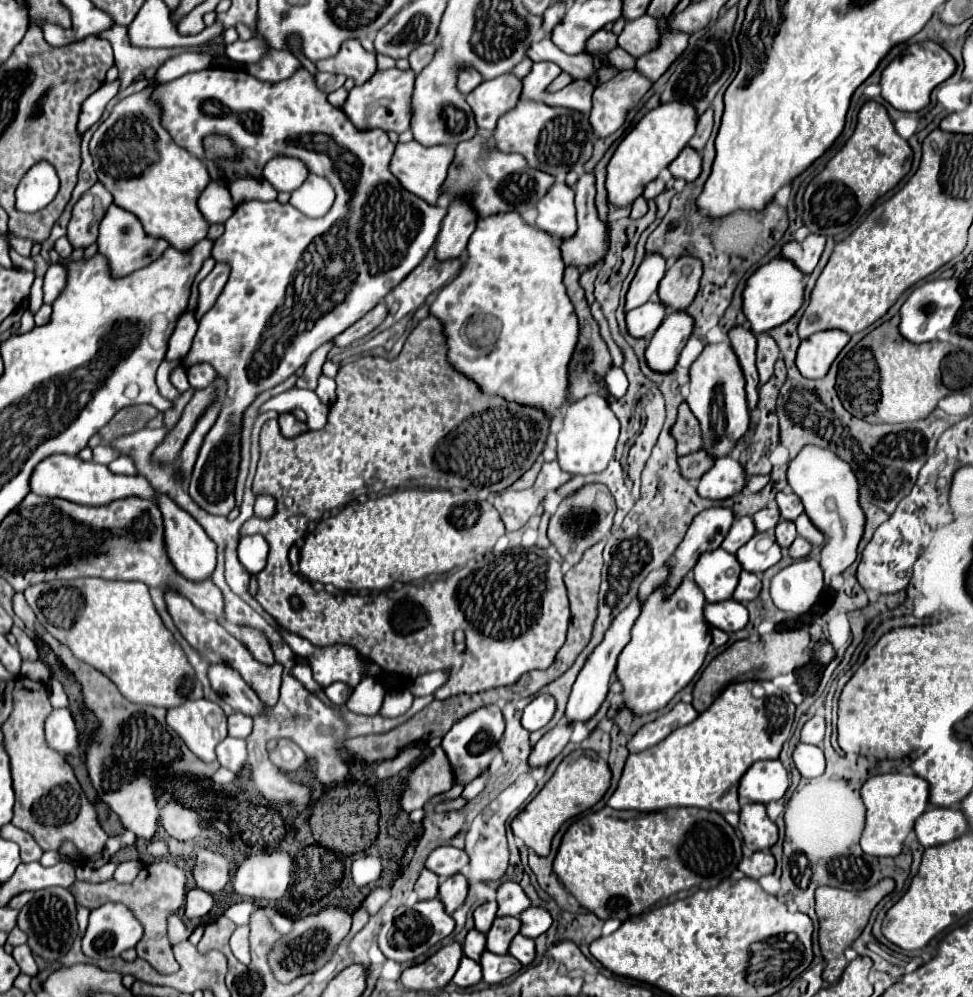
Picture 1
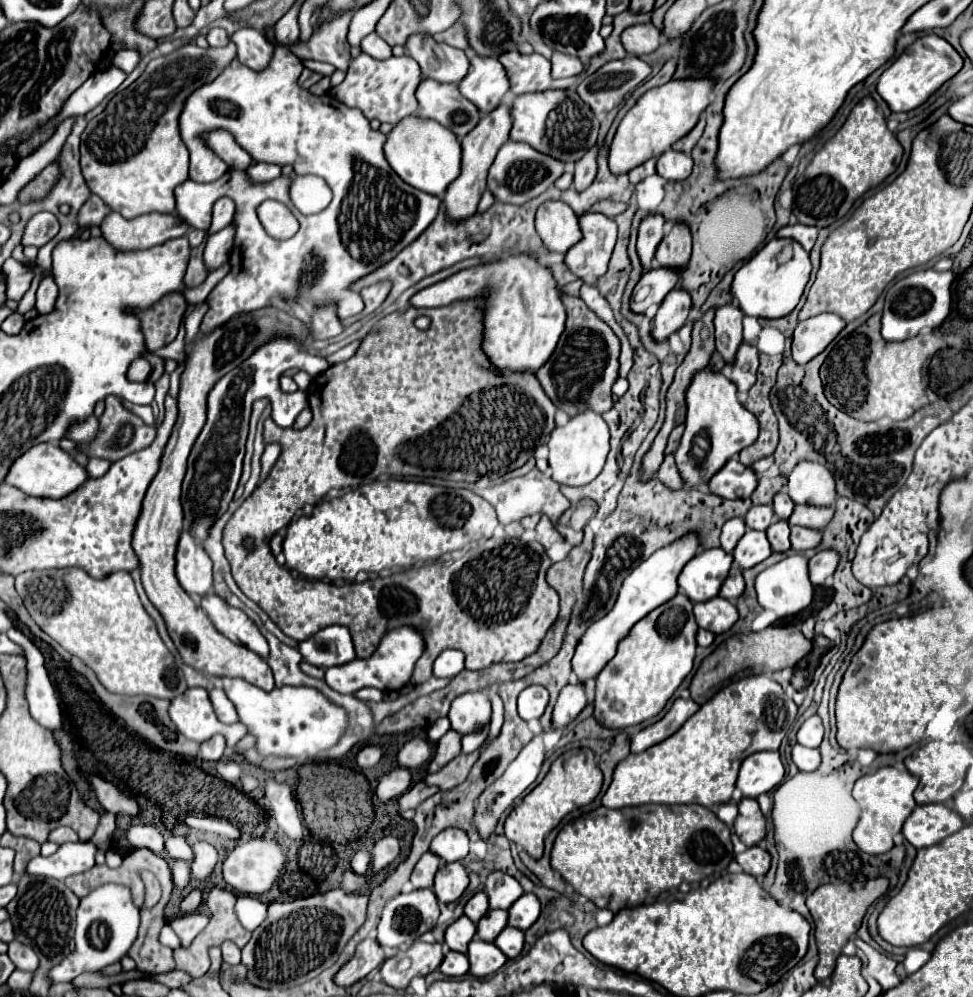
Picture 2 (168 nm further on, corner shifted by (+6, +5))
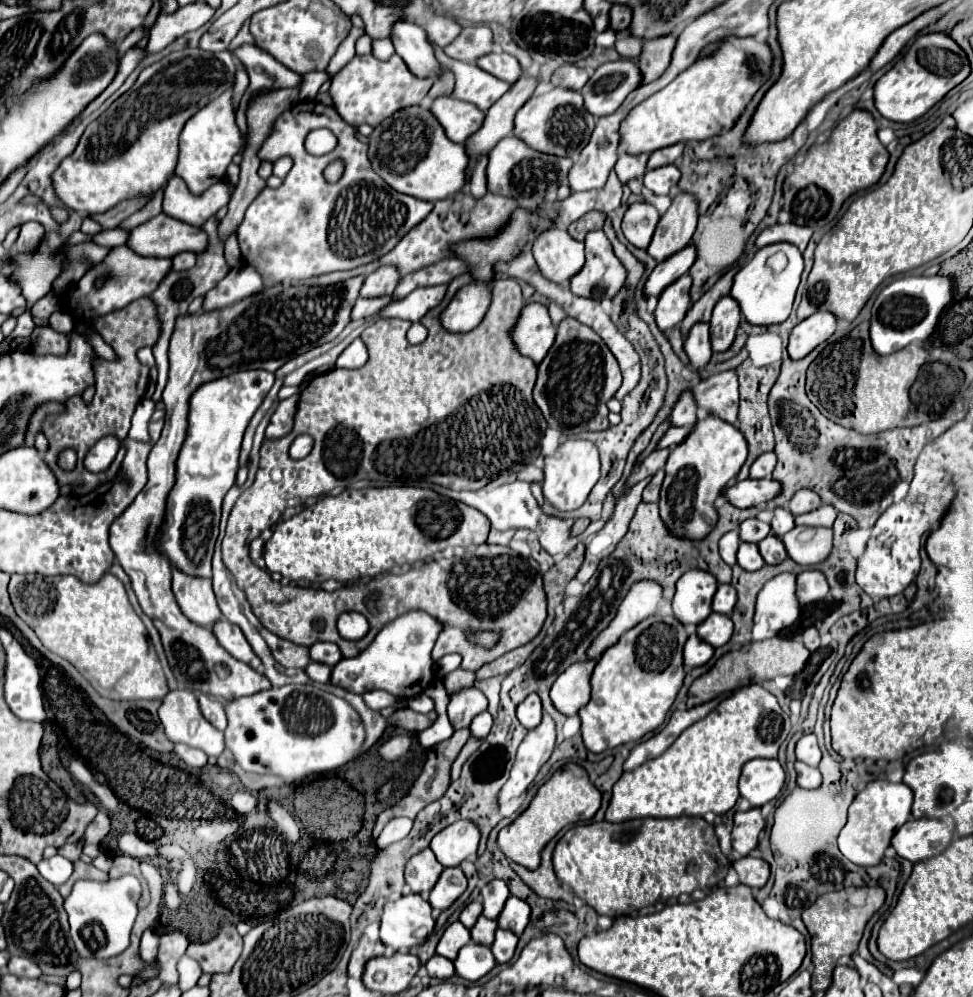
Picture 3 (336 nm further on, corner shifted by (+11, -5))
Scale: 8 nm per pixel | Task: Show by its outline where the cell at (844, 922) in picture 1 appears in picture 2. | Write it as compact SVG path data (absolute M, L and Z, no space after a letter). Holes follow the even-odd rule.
M880 876L880 878L872 878L864 884L824 884L808 896L806 904L814 918L814 930L816 930L814 936L816 936L816 944L818 944L818 952L820 952L820 962L814 972L816 980L830 978L830 974L834 972L834 966L836 966L836 958L842 954L842 946L860 928L868 906L878 896L882 896L886 890L888 890L888 878Z

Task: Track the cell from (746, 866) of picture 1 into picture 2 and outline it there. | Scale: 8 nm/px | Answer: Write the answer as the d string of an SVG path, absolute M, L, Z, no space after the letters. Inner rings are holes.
M752 846L742 854L736 854L736 862L750 876L764 876L770 868L770 854L760 846Z

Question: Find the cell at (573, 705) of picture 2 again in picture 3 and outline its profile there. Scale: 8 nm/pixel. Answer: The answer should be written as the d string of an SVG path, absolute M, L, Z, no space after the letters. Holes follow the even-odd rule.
M597 660L575 662L555 680L551 688L551 700L555 708L565 716L575 716L579 708L589 702L589 694L591 694L589 680L595 664Z

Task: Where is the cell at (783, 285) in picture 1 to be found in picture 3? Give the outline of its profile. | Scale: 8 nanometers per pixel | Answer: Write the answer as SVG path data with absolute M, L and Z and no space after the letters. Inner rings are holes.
M779 242L757 250L757 254L737 272L733 288L731 288L731 294L739 302L741 314L745 316L745 320L751 324L759 324L759 326L771 326L771 324L785 322L791 314L791 306L795 300L795 290L797 290L799 280L801 280L801 272L803 272L803 256L793 244ZM779 250L785 252L787 266L783 272L775 274L767 266L767 258Z

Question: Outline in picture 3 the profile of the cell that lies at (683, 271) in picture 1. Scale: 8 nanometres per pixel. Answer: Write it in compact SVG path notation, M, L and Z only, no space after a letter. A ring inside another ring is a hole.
M679 190L673 196L669 210L659 218L651 244L647 248L647 252L657 262L669 258L669 254L675 254L677 250L689 244L699 218L697 204L697 196L689 192Z

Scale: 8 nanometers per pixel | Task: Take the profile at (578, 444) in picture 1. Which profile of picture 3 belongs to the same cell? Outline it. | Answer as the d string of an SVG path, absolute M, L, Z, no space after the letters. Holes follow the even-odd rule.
M567 440L559 446L557 458L547 458L543 468L543 496L547 502L551 502L557 510L569 512L583 506L585 498L589 496L591 488L597 484L599 478L599 454L597 446L589 440Z

